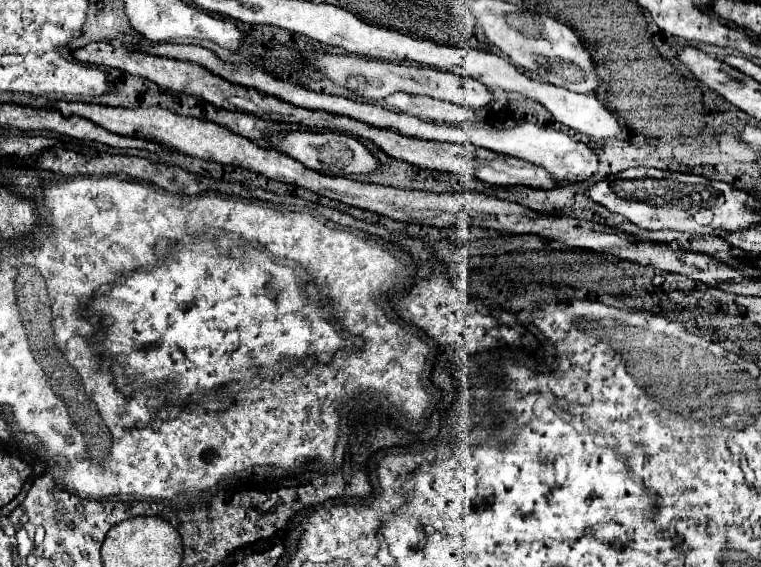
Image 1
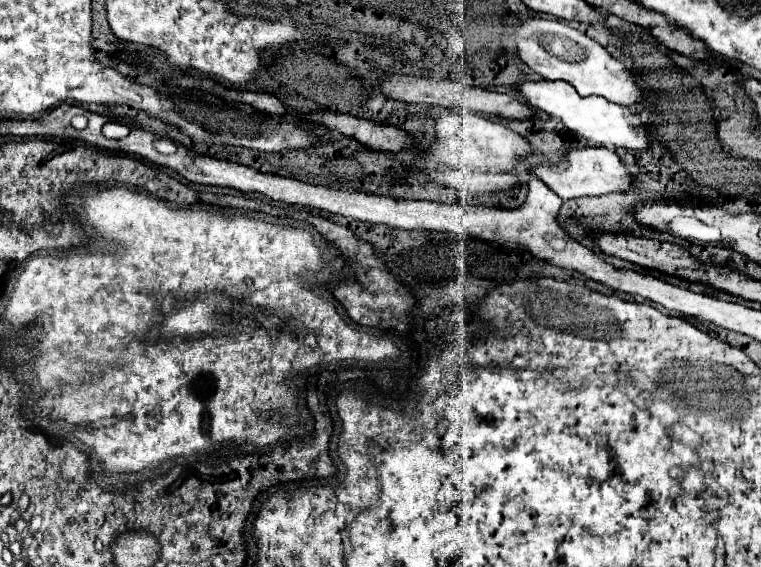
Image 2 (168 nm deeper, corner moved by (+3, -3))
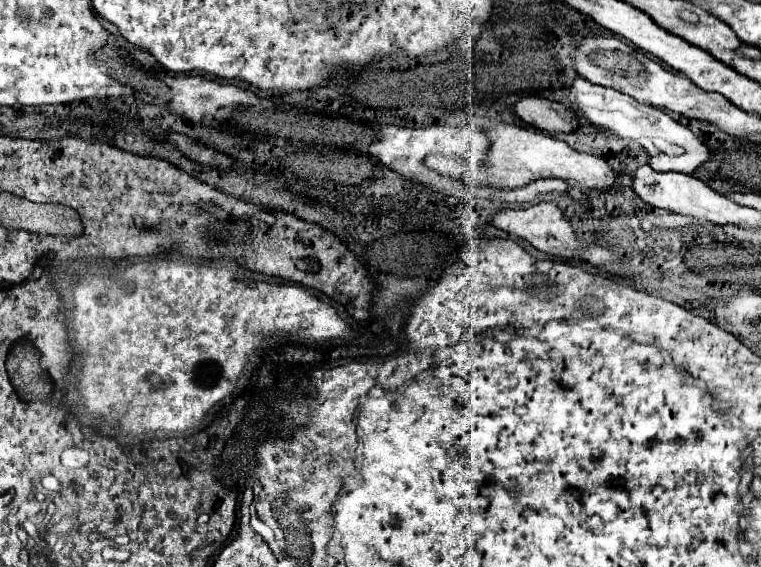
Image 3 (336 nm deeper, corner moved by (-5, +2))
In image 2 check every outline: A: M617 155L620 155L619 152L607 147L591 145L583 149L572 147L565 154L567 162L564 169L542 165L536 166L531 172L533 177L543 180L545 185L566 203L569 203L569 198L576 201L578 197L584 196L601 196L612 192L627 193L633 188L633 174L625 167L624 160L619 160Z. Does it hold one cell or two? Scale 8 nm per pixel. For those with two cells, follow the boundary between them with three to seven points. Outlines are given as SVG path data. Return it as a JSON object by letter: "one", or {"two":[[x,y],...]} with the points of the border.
{"A":"one"}

